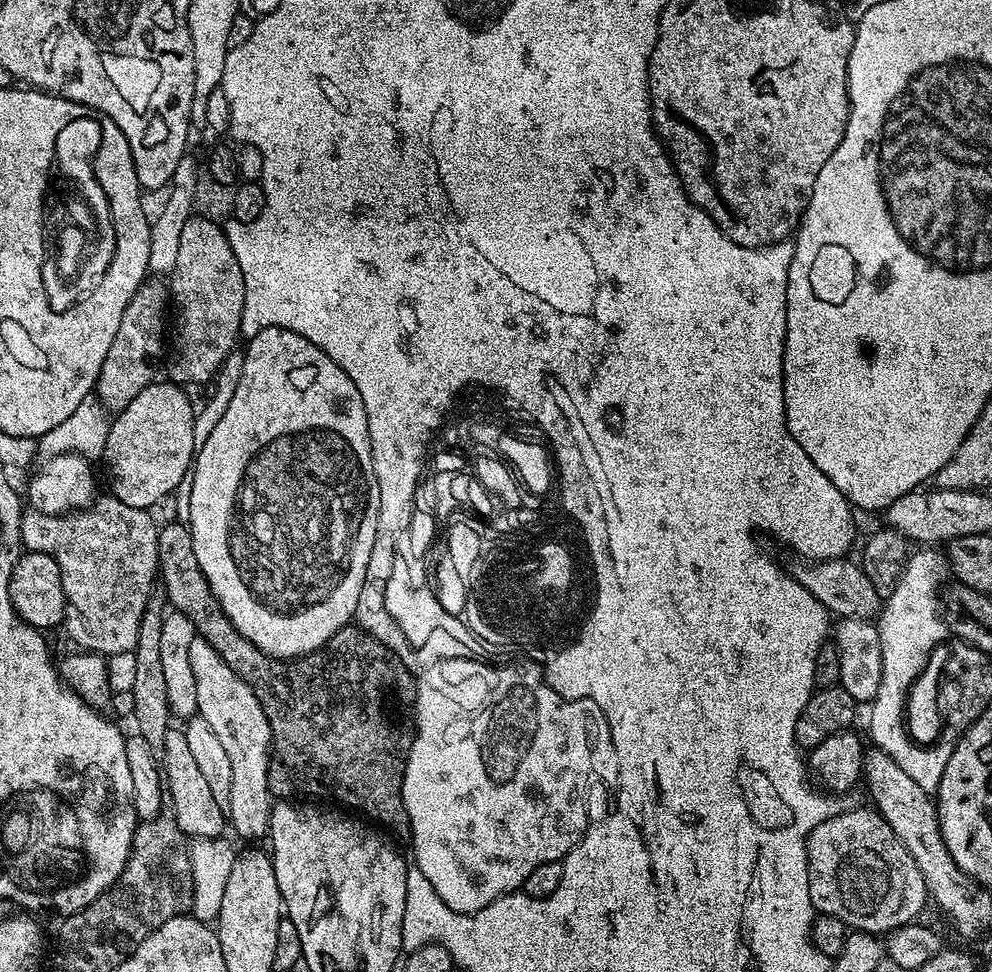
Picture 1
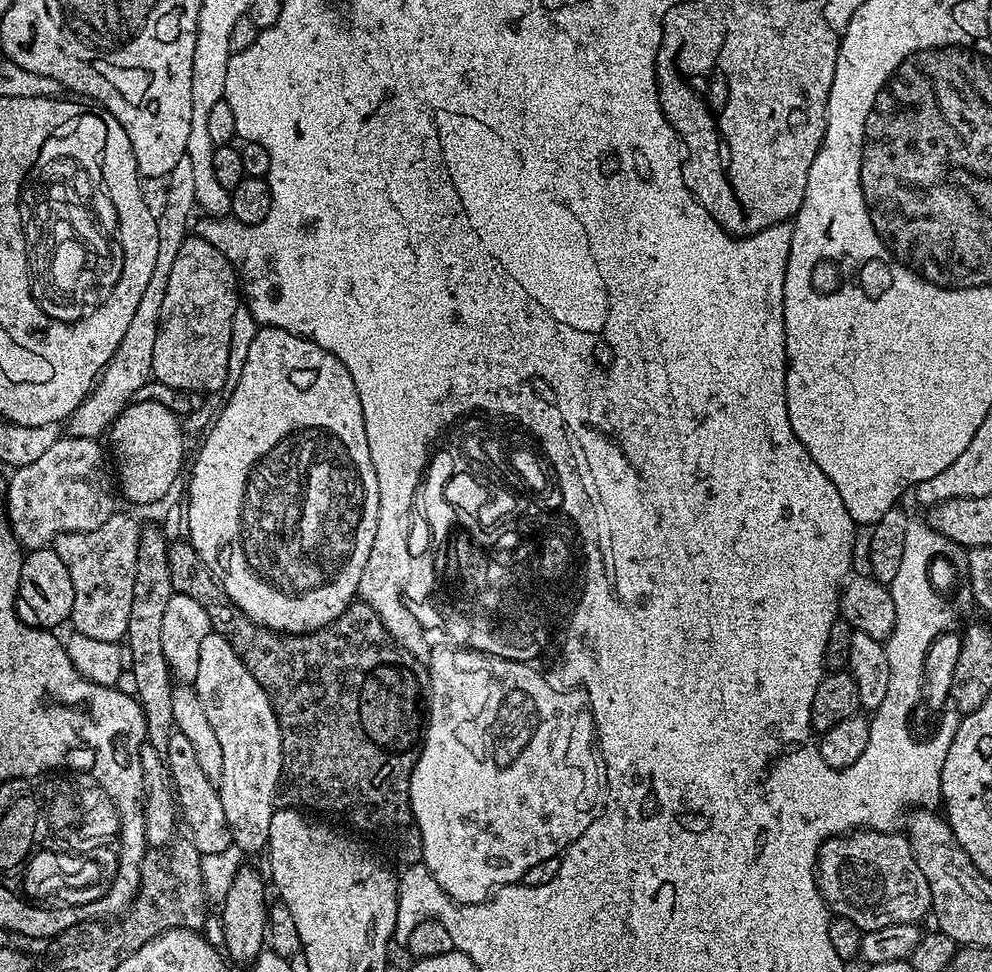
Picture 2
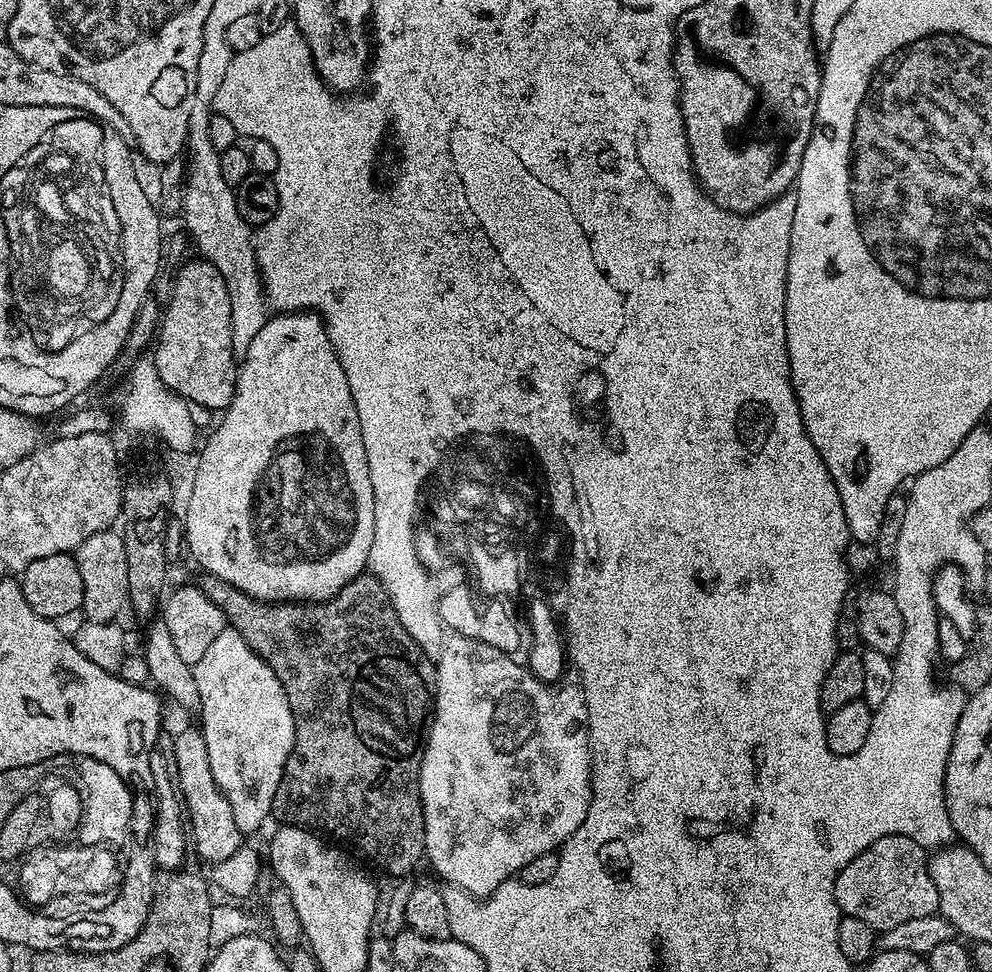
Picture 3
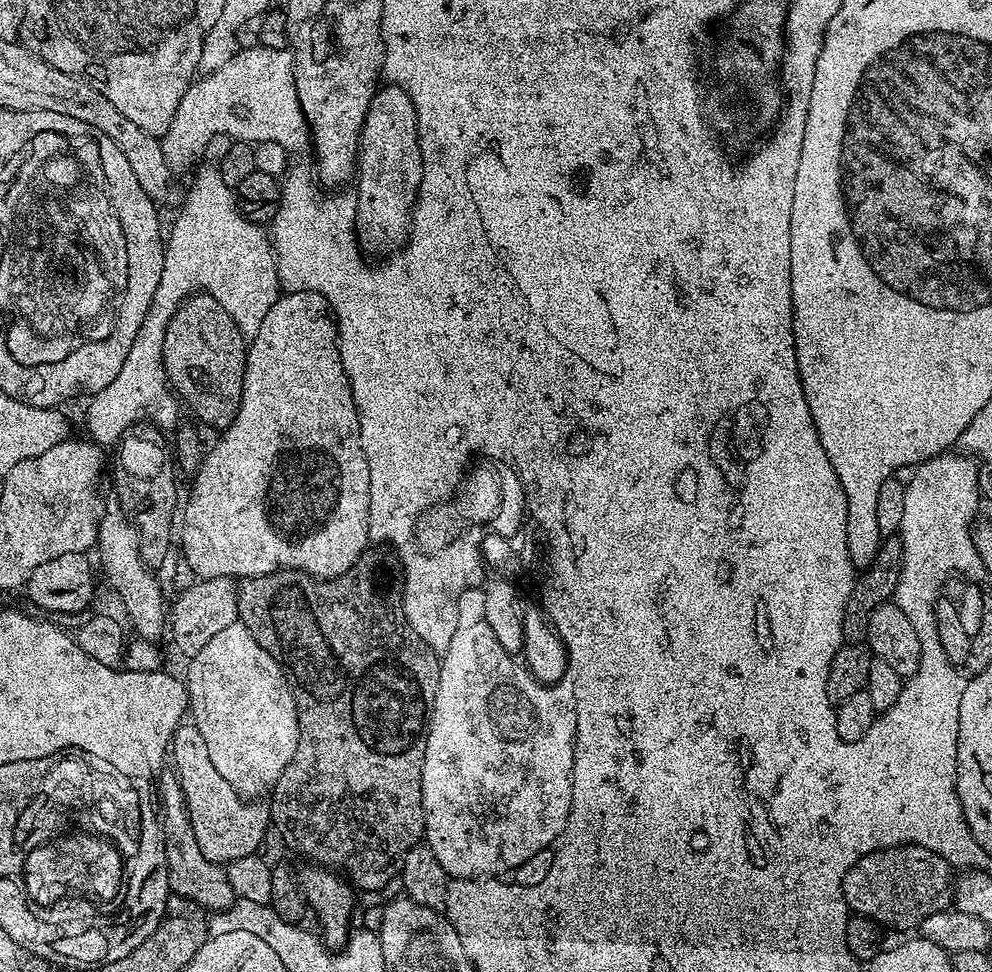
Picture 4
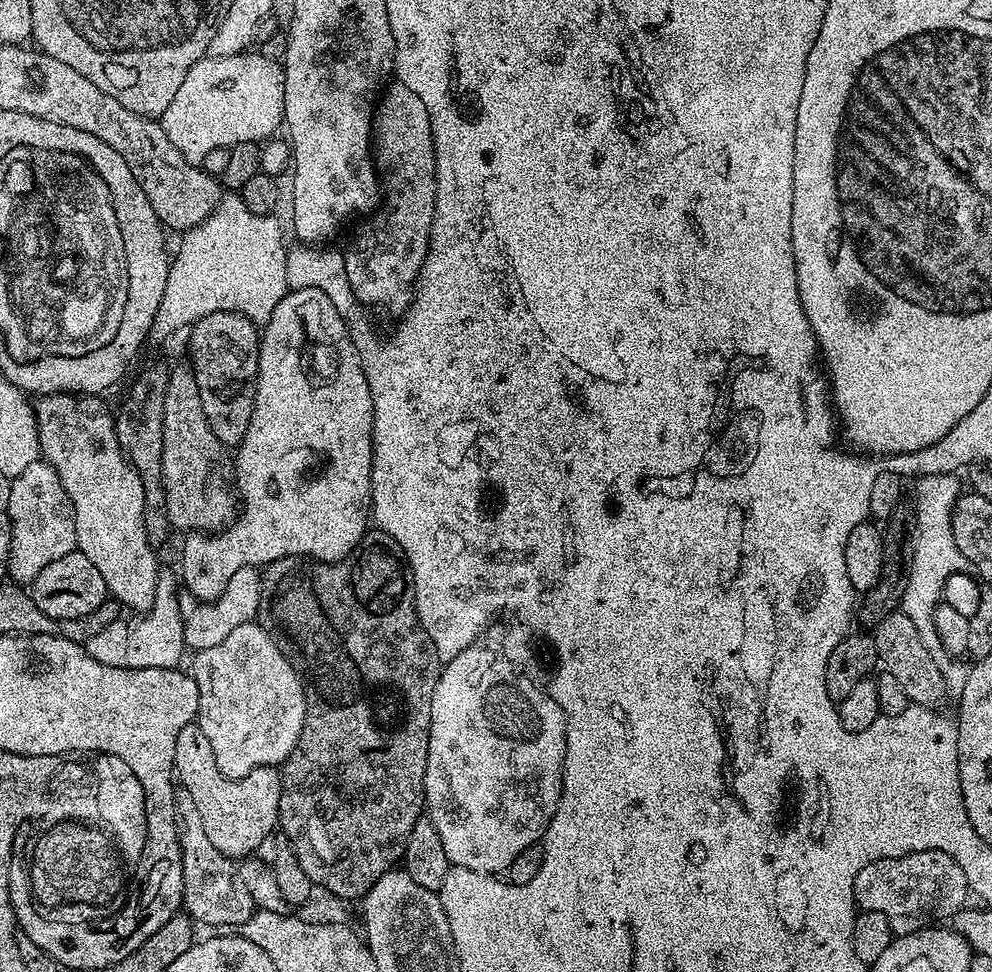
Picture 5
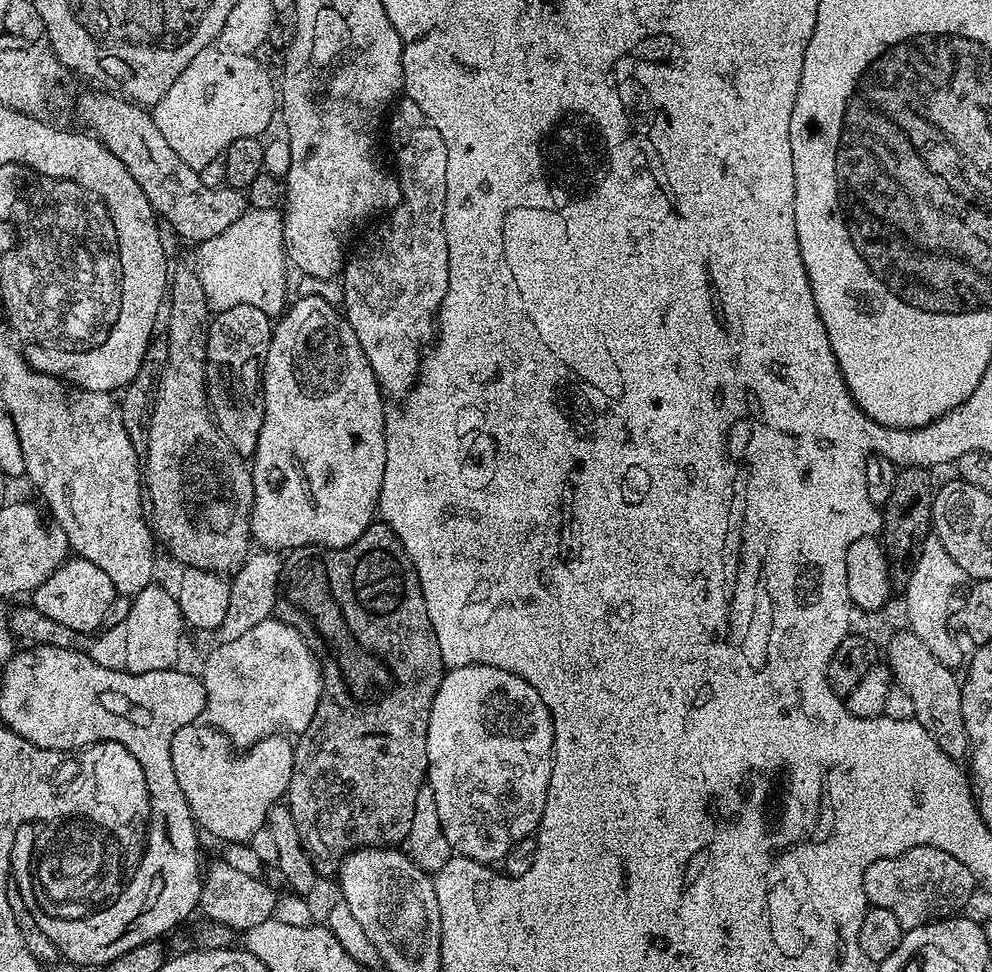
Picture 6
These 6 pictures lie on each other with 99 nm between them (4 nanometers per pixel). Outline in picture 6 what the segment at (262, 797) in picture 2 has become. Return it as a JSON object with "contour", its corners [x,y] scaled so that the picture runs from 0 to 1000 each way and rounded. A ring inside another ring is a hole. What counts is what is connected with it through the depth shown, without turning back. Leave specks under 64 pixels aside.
{"contour":[[[271,636],[260,640],[260,644],[252,644],[248,652],[219,664],[207,677],[204,690],[208,710],[206,731],[213,748],[222,750],[239,771],[249,772],[269,757],[301,755],[313,747],[327,709],[327,697],[319,672],[310,666],[300,648],[280,636]]]}

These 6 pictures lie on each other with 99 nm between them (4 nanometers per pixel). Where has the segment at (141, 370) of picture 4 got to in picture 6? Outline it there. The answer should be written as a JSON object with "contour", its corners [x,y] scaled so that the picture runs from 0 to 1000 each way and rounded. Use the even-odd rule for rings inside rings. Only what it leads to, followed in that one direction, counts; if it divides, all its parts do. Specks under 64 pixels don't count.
{"contour":[[[279,215],[247,216],[236,233],[206,247],[197,258],[196,275],[215,322],[232,315],[256,315],[275,327],[285,322],[292,309],[292,269],[286,257],[286,223]]]}

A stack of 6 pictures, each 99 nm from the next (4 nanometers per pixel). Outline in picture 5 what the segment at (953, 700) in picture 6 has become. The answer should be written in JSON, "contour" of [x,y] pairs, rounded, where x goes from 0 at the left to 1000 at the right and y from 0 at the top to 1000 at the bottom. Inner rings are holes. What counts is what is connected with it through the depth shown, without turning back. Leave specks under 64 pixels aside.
{"contour":[[[904,628],[889,636],[889,640],[885,640],[881,647],[881,657],[886,686],[892,691],[901,693],[901,698],[909,705],[909,710],[913,710],[916,721],[932,726],[947,725],[944,723],[954,716],[952,699],[938,669],[933,669],[933,664],[929,662],[921,640],[913,636],[911,629]]]}

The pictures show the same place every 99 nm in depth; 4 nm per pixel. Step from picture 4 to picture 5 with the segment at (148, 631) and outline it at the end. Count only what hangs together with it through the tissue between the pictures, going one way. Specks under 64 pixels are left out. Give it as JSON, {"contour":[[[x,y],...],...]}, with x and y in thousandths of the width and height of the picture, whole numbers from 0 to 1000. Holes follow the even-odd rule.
{"contour":[[[71,403],[39,408],[34,419],[40,448],[40,468],[58,488],[73,517],[79,567],[99,582],[112,616],[118,617],[126,627],[134,626],[137,632],[144,632],[155,623],[155,607],[159,603],[162,581],[157,580],[158,565],[147,553],[145,497],[121,462],[114,421],[109,421],[101,412],[104,410],[100,406],[86,407]]]}

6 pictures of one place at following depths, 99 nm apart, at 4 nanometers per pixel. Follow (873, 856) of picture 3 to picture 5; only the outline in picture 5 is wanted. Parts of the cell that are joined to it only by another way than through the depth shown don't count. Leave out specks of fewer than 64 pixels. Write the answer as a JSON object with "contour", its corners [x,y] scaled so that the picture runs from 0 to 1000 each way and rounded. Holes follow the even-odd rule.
{"contour":[[[950,874],[912,876],[909,881],[894,881],[865,895],[861,903],[864,935],[885,936],[897,944],[903,963],[912,963],[945,949],[959,948],[977,929],[978,917],[966,887]]]}

